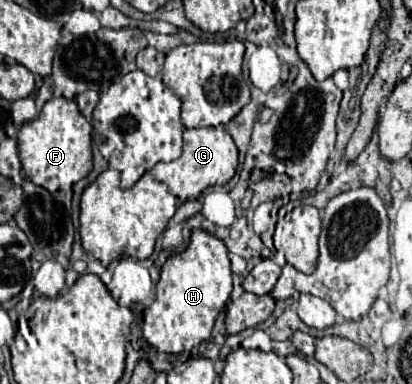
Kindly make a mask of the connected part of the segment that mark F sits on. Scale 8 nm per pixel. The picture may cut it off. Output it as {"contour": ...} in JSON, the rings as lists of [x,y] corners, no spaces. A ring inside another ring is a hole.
{"contour":[[[65,97],[49,99],[37,119],[27,121],[17,133],[17,147],[19,159],[23,165],[25,175],[39,187],[47,191],[69,191],[73,183],[87,177],[93,169],[93,155],[91,155],[91,123],[81,115],[77,103]]]}

